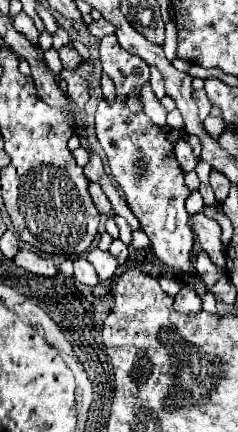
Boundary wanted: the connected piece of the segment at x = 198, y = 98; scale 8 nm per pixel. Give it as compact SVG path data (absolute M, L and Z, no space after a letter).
M194 90L194 92L192 92L192 98L194 98L196 106L198 106L198 116L200 116L200 120L204 120L204 118L208 116L210 108L212 108L206 92L204 92L204 90Z

